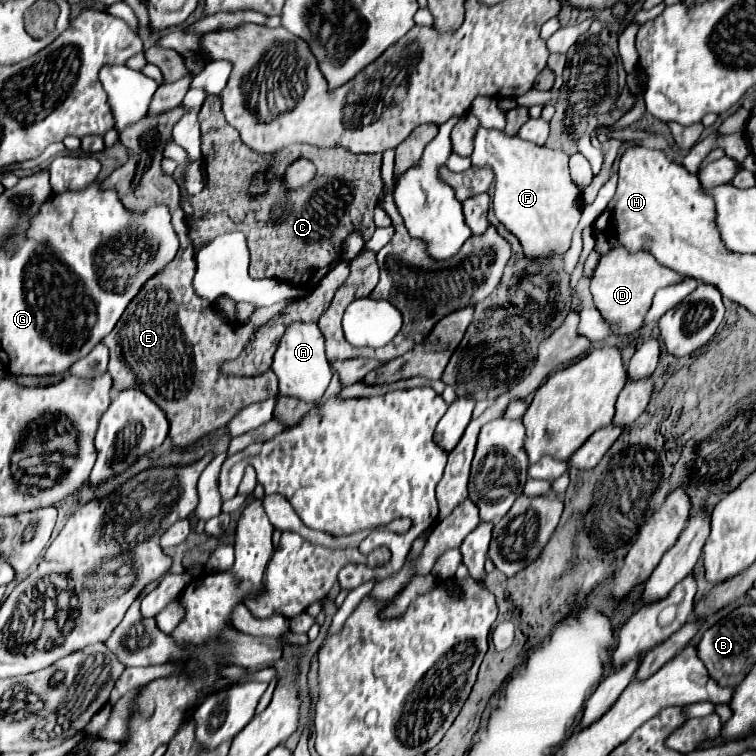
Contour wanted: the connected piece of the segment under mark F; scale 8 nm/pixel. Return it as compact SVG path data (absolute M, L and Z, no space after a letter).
M480 127L474 139L472 165L490 165L494 169L494 215L510 233L518 237L528 261L566 255L566 251L570 249L572 233L580 221L580 189L570 177L568 155L564 151L552 151L548 147L538 147L534 143L522 141L520 137L508 137L504 131L486 131L484 127Z

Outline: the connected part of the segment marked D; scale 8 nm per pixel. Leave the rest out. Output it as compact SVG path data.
M618 245L616 249L610 249L606 255L602 255L590 283L590 293L594 297L596 309L600 311L602 319L610 325L612 333L632 335L642 329L654 293L678 281L682 281L682 275L672 269L666 269L664 265L658 265L658 261L654 261L654 257L648 251L628 253L626 247Z

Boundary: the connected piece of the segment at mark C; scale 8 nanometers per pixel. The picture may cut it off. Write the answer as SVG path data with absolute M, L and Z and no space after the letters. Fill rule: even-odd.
M208 95L198 121L202 123L202 157L206 165L206 185L202 193L190 199L194 207L194 221L198 229L190 229L190 237L198 247L198 241L210 241L214 235L242 231L246 235L246 243L250 249L250 277L274 277L292 283L294 287L306 287L310 281L312 285L318 283L340 259L342 243L350 233L360 231L362 237L368 241L376 227L374 227L374 209L378 197L384 189L380 177L380 159L382 155L356 155L344 147L314 147L314 145L292 145L278 149L276 153L262 155L248 149L238 133L226 125L222 119L220 97ZM298 157L310 159L318 167L318 177L298 189L284 187L284 173L290 163Z

